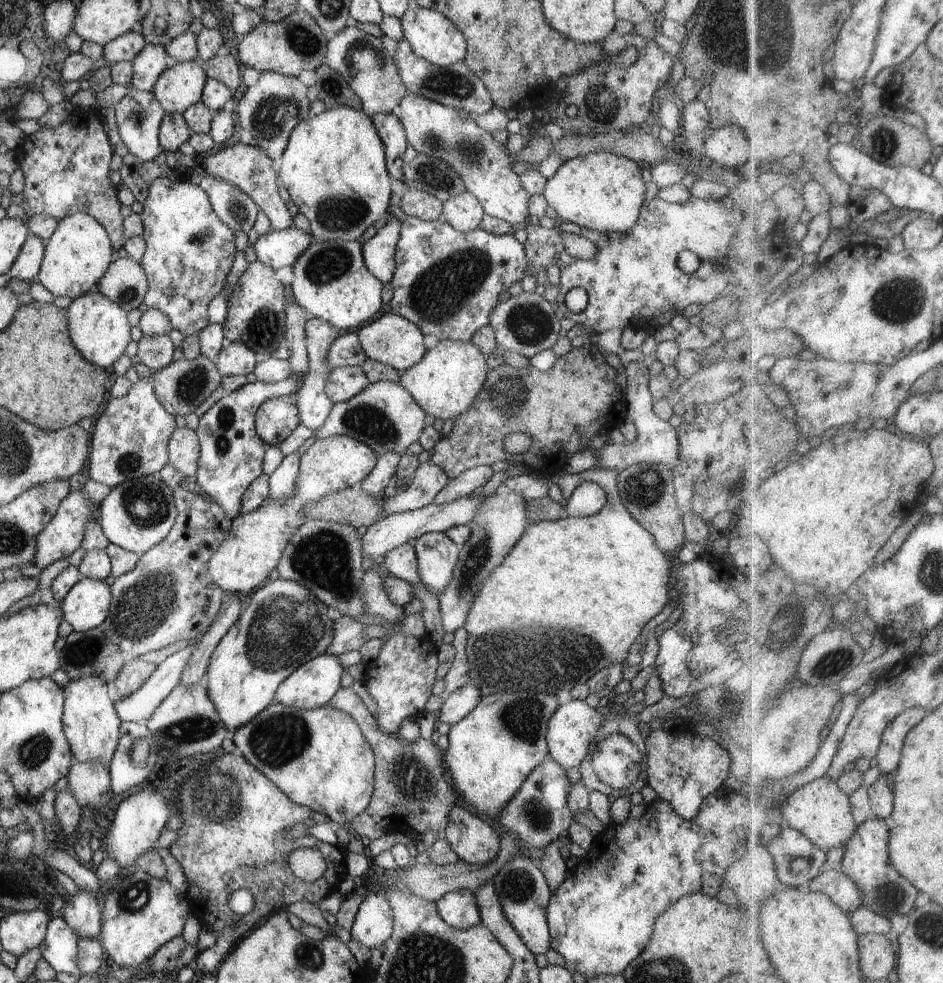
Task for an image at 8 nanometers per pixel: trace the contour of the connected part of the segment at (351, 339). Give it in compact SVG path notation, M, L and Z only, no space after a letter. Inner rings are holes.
M356 331L342 334L330 345L327 361L331 368L360 366L367 359L359 343L359 336Z

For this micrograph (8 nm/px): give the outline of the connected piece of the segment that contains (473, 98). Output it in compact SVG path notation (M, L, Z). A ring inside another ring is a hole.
M406 39L398 41L393 61L408 93L423 96L455 109L465 110L466 113L473 116L483 115L495 106L489 90L484 86L480 77L476 76L476 73L472 72L463 62L442 68L432 65L427 60L416 56Z

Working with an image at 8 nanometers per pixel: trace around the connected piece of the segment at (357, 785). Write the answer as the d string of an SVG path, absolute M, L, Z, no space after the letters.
M272 701L249 723L232 733L237 753L267 776L292 802L328 816L332 824L346 826L346 822L350 823L369 805L374 790L375 756L361 728L348 713L332 705L308 710Z

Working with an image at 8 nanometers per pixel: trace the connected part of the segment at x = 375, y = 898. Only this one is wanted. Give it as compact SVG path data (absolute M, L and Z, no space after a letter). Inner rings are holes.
M381 891L366 894L349 930L351 938L371 950L378 948L393 933L392 911L386 895Z

